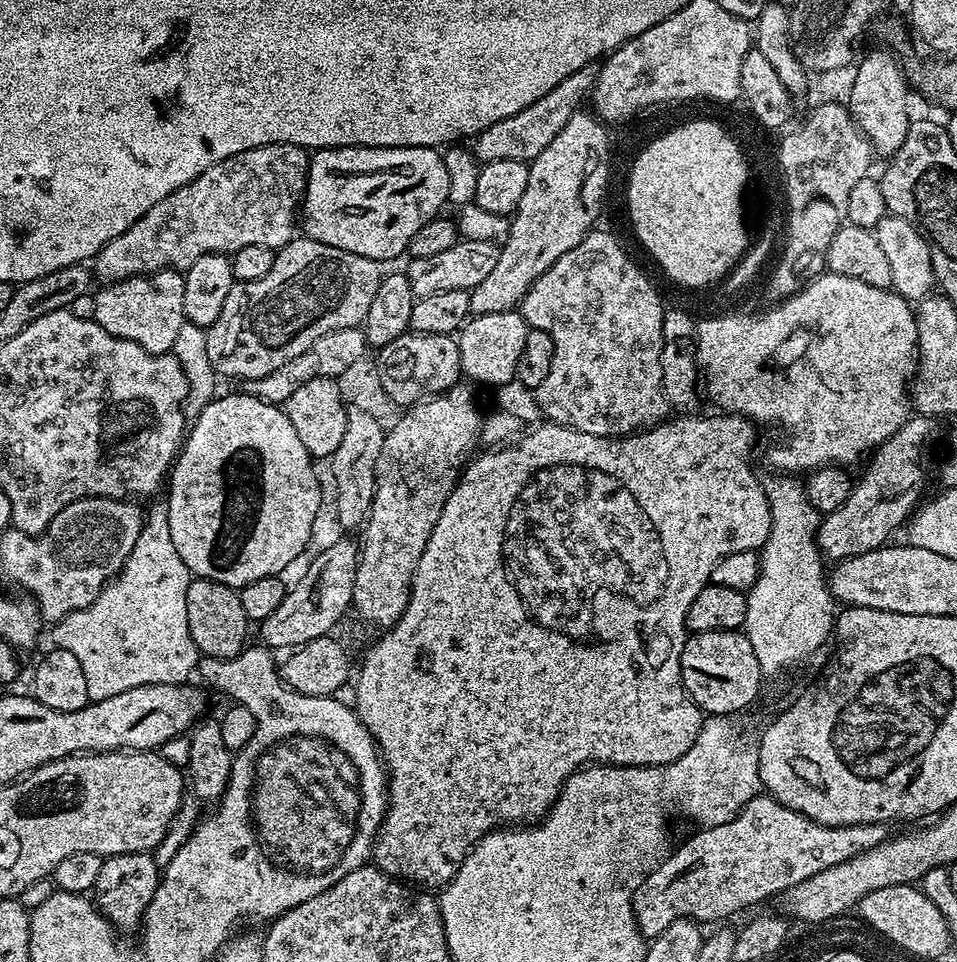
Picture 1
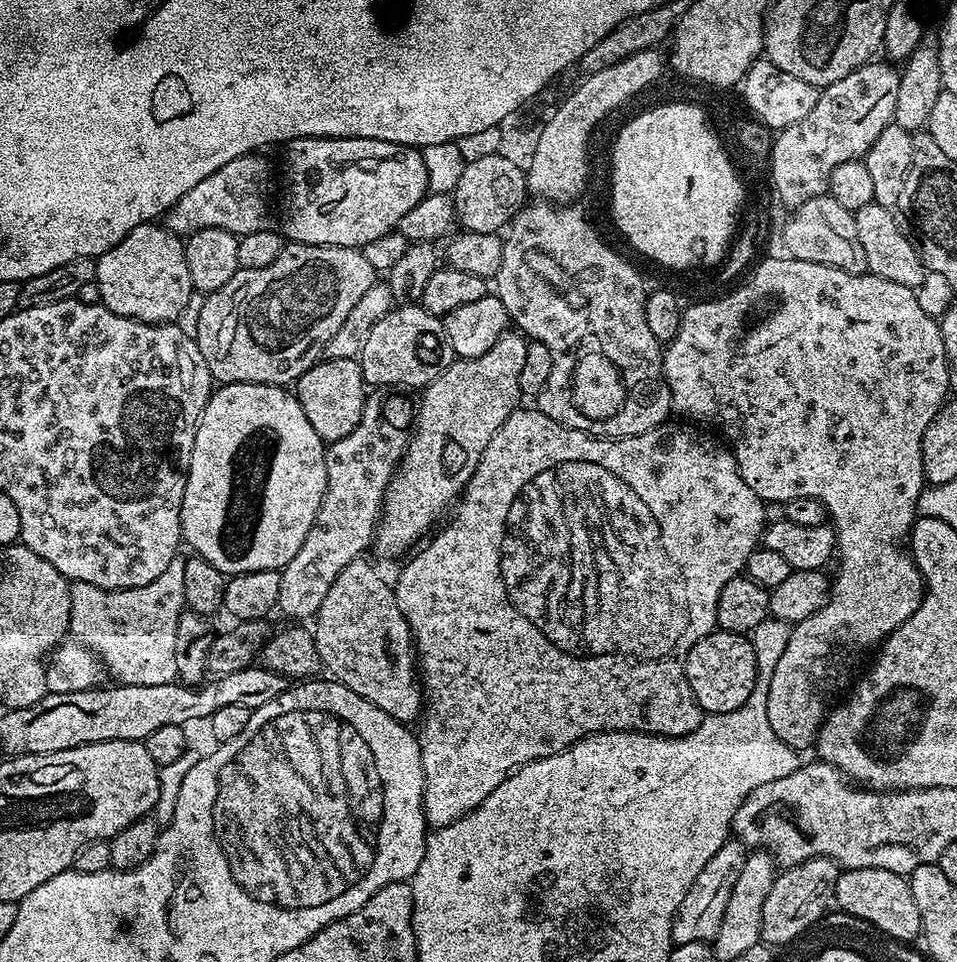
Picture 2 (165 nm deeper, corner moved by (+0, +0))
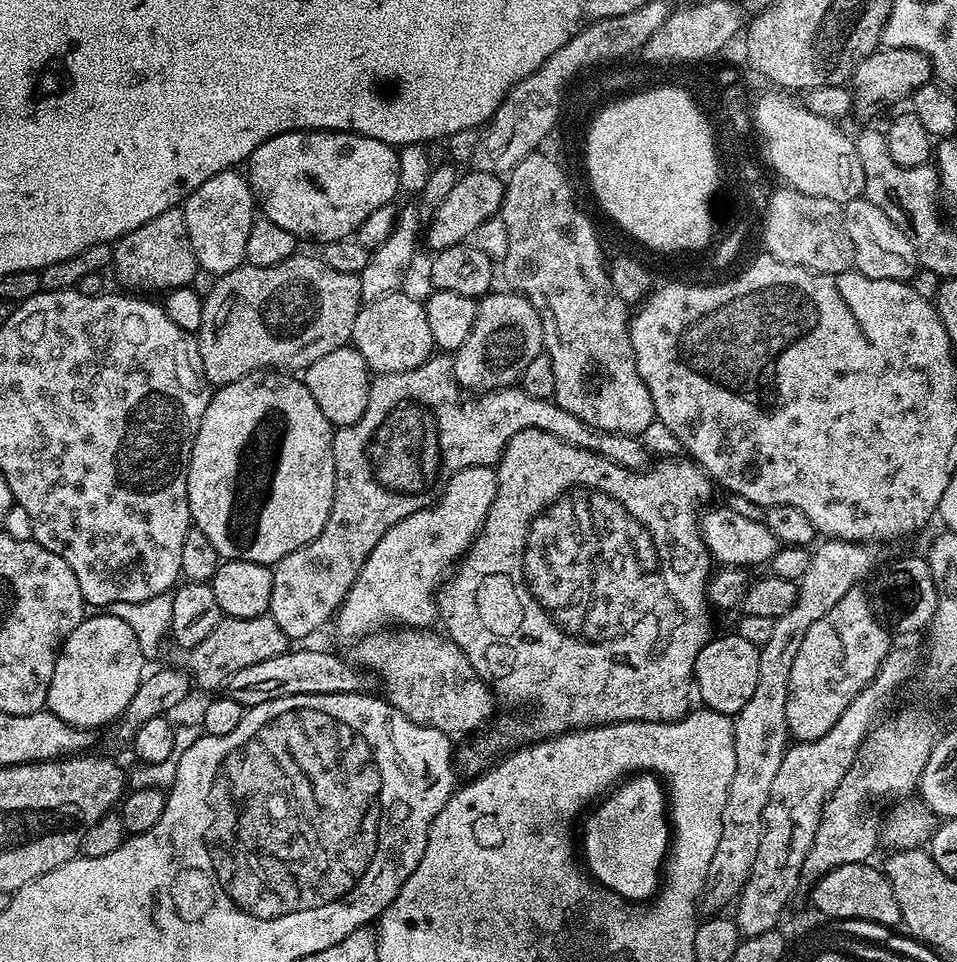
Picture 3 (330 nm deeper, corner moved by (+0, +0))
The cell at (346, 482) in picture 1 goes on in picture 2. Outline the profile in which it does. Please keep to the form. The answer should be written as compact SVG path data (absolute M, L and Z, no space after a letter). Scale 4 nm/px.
M359 556L342 568L317 610L314 623L320 662L326 672L328 668L331 679L354 690L366 702L374 702L390 718L401 722L421 719L426 693L418 679L414 634L402 610L398 610L393 585L384 584L368 558Z

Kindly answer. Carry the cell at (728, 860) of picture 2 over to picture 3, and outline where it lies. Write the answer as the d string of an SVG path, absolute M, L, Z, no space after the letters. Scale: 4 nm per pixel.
M824 538L811 549L810 566L806 566L806 574L798 581L796 601L794 606L784 616L777 616L772 622L770 638L766 643L759 645L760 657L758 658L758 687L754 695L742 710L734 717L732 729L734 730L734 778L730 778L730 790L726 798L726 807L722 809L722 838L718 838L718 850L714 850L714 859L710 862L708 880L704 884L702 904L708 910L724 910L739 897L744 884L750 878L750 870L754 866L754 858L758 858L758 846L762 846L762 834L764 833L764 811L766 802L770 798L770 786L774 786L774 778L782 766L782 758L786 751L786 745L790 737L786 726L786 698L790 694L790 669L794 667L794 658L802 646L806 633L810 626L830 610L838 602L838 598L845 596L848 591L861 583L860 579L871 570L875 569L877 545L872 542L859 540L834 540Z

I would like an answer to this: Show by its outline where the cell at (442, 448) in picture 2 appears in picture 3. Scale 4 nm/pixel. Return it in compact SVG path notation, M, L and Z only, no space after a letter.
M493 290L479 301L474 330L470 330L470 338L462 342L462 346L452 356L452 376L461 389L473 388L473 393L491 392L494 388L511 388L519 381L522 370L526 370L533 358L538 358L544 352L544 335L542 322L538 318L538 310L526 297L511 290Z

